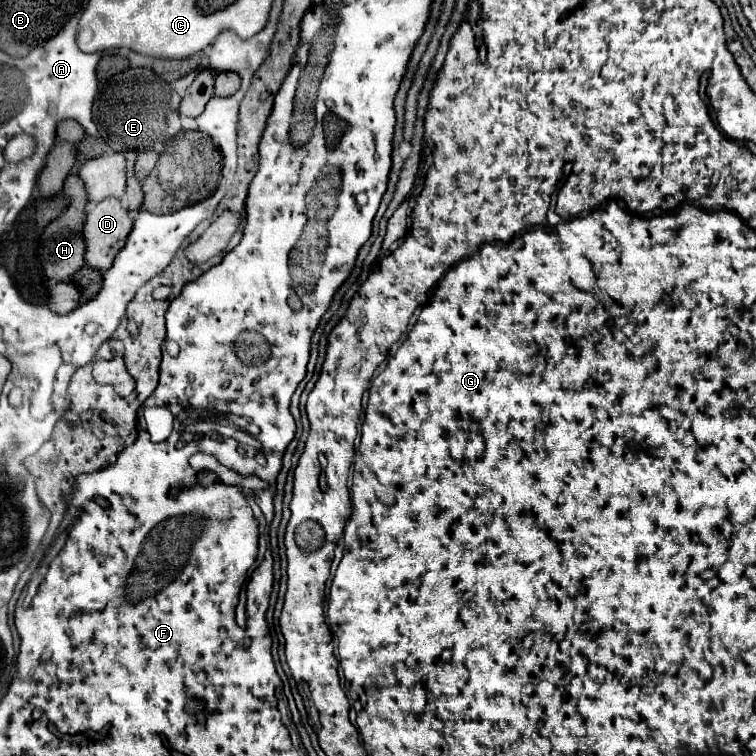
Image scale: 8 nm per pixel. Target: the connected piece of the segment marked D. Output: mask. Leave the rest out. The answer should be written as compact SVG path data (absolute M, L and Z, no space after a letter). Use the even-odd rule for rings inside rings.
M103 199L97 203L87 213L87 223L83 229L87 241L87 265L99 271L107 271L115 255L123 249L131 227L133 217L127 209L123 209L119 199Z

